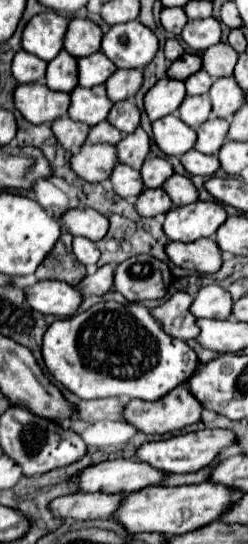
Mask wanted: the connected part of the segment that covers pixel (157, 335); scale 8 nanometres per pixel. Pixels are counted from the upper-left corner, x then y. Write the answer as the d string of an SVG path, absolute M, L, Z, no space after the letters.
M100 302L72 318L56 320L42 344L50 374L78 398L140 398L158 400L184 384L198 368L196 352L168 336L150 310L138 302Z

